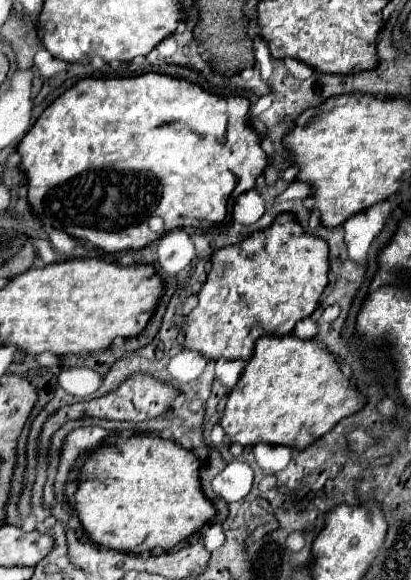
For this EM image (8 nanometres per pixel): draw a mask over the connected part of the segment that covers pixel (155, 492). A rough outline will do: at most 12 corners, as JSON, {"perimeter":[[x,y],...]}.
{"perimeter":[[135,435],[87,459],[97,545],[173,549],[217,513],[201,461]]}

